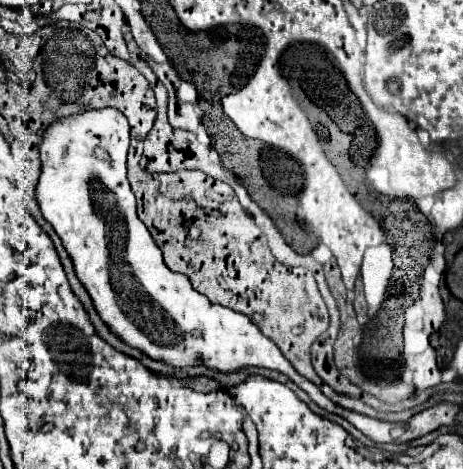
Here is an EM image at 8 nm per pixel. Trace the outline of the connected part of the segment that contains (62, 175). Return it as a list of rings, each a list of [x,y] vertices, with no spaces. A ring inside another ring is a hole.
[[[115,107],[87,109],[71,117],[61,117],[45,127],[39,143],[41,177],[35,189],[37,203],[43,217],[61,237],[79,281],[89,291],[95,309],[111,331],[131,347],[173,367],[203,363],[219,371],[237,371],[247,365],[277,369],[307,391],[319,407],[345,417],[369,439],[411,441],[437,429],[433,425],[437,415],[433,407],[413,415],[405,423],[391,423],[333,403],[321,395],[315,383],[309,383],[309,379],[295,371],[281,349],[247,315],[209,303],[199,291],[193,291],[189,277],[169,271],[163,263],[161,249],[137,217],[137,201],[127,179],[127,149],[129,121]]]

